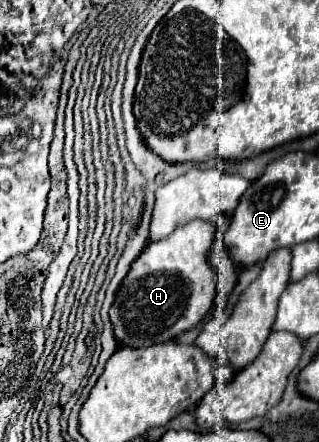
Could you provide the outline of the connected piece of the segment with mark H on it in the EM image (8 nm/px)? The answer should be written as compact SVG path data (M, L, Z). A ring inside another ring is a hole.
M192 220L186 226L176 228L170 236L160 242L150 242L146 250L136 258L128 276L116 292L114 306L110 310L110 320L114 324L116 340L122 346L152 346L178 338L186 330L200 324L200 320L210 312L214 298L218 294L218 278L212 270L210 254L216 240L218 228L210 220Z

